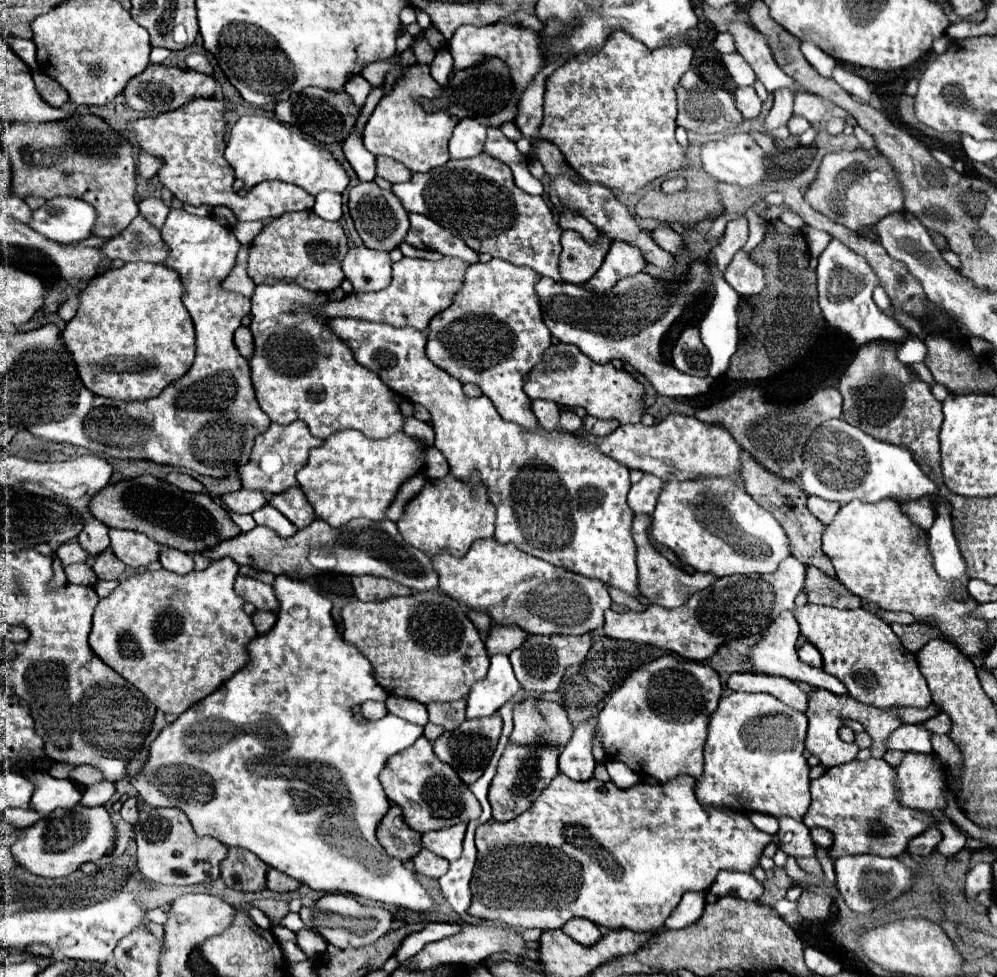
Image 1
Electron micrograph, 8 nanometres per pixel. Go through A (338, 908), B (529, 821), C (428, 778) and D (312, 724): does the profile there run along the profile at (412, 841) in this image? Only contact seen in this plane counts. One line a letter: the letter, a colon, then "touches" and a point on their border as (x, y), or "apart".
A: apart
B: apart
C: touches (404, 819)
D: touches (380, 842)

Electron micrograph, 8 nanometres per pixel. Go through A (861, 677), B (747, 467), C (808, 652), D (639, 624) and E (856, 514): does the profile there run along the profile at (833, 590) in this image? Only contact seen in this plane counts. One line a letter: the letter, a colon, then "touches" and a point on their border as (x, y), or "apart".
A: touches (834, 607)
B: touches (821, 570)
C: apart
D: touches (805, 578)
E: touches (849, 589)

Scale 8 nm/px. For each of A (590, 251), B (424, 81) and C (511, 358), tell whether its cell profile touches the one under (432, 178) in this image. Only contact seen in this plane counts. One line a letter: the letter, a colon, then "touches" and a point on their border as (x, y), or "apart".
A: touches (559, 256)
B: touches (432, 168)
C: touches (518, 265)

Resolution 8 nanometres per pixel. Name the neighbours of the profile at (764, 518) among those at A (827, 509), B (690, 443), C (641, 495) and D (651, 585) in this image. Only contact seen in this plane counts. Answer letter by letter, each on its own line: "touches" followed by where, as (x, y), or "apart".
A: apart
B: touches (701, 477)
C: touches (657, 497)
D: touches (706, 573)

